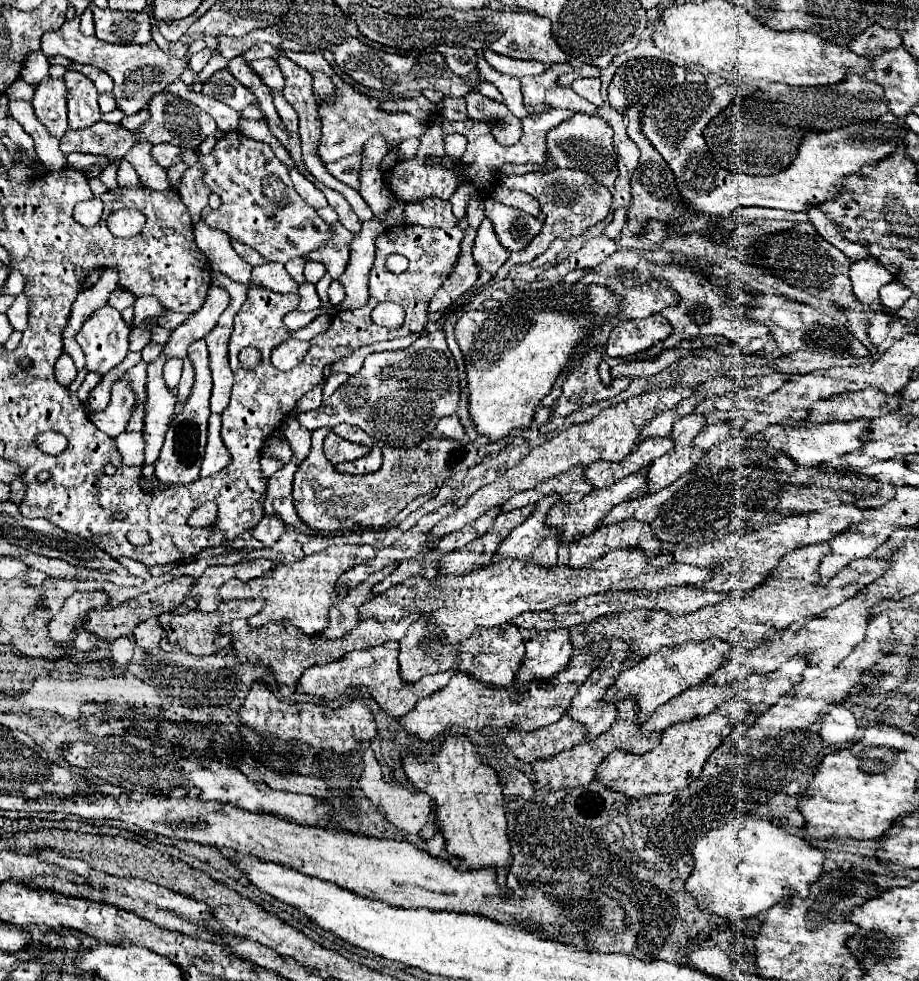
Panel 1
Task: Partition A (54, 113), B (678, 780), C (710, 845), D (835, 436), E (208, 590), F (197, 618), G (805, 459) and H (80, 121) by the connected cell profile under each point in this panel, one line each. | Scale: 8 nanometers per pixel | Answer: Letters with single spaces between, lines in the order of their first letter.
A
B
C
D G
E
F
H

